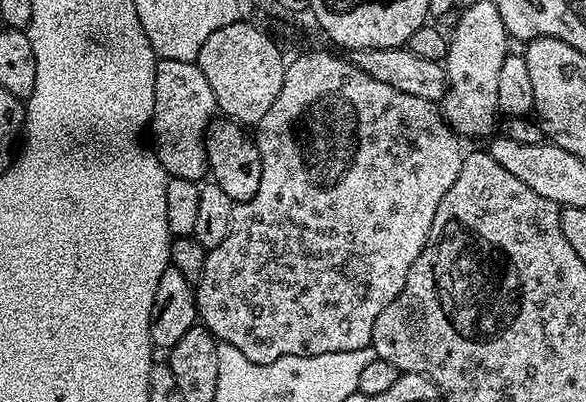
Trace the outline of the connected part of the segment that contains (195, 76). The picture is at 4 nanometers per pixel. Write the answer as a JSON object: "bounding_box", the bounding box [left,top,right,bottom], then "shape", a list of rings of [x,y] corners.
{"bounding_box":[149,58,216,183],"shape":[[[168,58],[156,61],[155,99],[149,123],[149,138],[157,160],[170,177],[198,183],[208,177],[205,135],[207,125],[213,121],[216,114],[213,88],[209,88],[205,72],[201,72],[195,62]]]}

